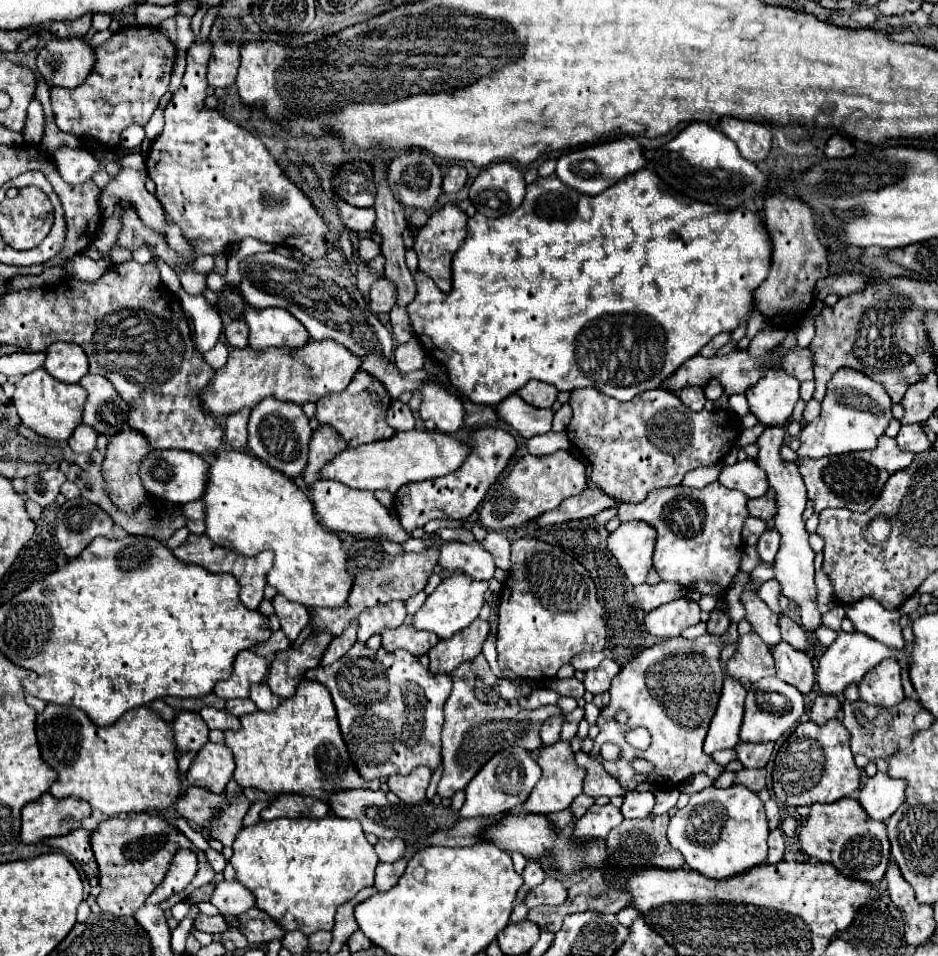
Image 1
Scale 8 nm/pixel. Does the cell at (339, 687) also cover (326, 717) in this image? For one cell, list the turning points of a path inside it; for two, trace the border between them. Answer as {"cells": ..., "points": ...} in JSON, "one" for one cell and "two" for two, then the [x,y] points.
{"cells":"two","points":[[305,677],[324,683],[330,691],[337,712],[342,738],[346,743],[353,767],[356,767],[361,779],[367,781],[377,779]]}

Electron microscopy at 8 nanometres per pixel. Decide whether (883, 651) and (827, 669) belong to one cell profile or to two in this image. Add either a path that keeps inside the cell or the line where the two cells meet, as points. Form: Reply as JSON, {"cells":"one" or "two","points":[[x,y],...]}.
{"cells":"one","points":[[853,653]]}

